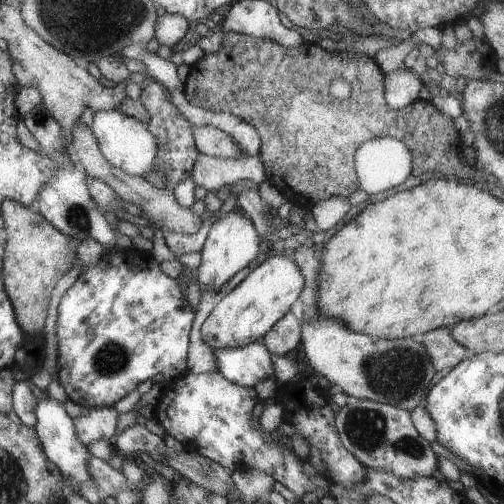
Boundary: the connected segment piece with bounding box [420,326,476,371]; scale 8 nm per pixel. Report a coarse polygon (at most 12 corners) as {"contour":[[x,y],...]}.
{"contour":[[450,326],[424,333],[436,371],[454,369],[476,355],[458,344]]}

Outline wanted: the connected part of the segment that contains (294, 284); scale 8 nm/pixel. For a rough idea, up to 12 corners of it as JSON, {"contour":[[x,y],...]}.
{"contour":[[290,254],[270,256],[201,327],[214,351],[264,337],[304,290]]}

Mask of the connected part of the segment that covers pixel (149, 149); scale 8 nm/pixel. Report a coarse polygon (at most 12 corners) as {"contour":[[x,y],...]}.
{"contour":[[118,109],[98,110],[100,151],[119,170],[156,171],[158,140]]}

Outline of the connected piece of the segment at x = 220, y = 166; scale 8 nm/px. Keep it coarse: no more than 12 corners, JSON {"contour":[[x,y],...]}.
{"contour":[[200,153],[192,179],[210,192],[266,180],[259,155],[232,160]]}

